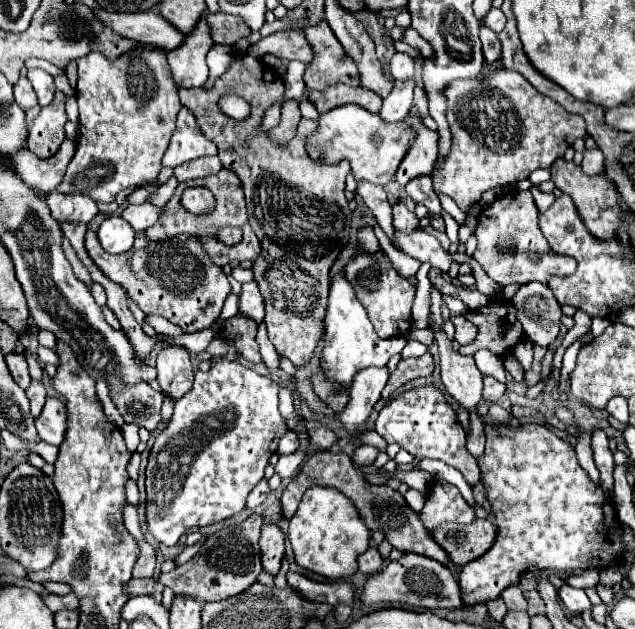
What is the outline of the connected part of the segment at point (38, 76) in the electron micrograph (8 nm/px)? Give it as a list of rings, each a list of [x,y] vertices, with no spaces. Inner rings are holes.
[[[29,69],[27,77],[29,77],[29,81],[31,81],[31,85],[33,85],[33,89],[39,97],[39,105],[45,107],[47,103],[51,103],[53,95],[57,91],[57,87],[53,83],[53,77],[43,69]]]

